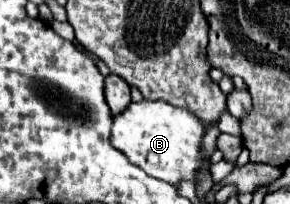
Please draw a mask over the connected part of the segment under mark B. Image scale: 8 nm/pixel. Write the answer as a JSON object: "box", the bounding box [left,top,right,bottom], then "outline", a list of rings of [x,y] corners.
{"box":[111,102,205,184],"outline":[[[131,102],[121,114],[113,116],[111,146],[131,160],[131,164],[145,170],[149,176],[177,184],[179,180],[195,180],[197,168],[201,168],[201,140],[205,128],[185,108],[175,108],[167,102]]]}

